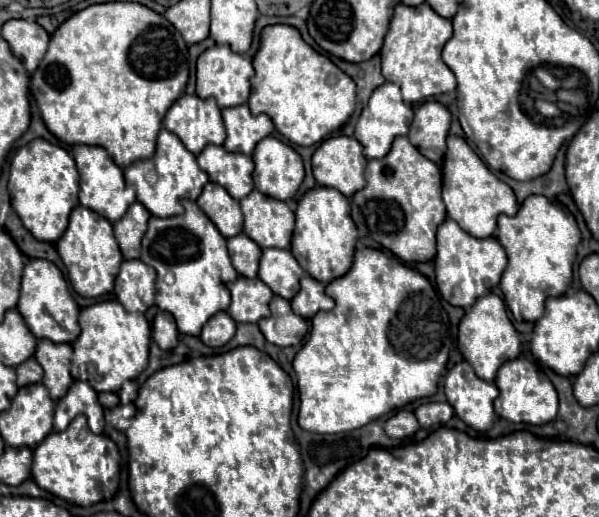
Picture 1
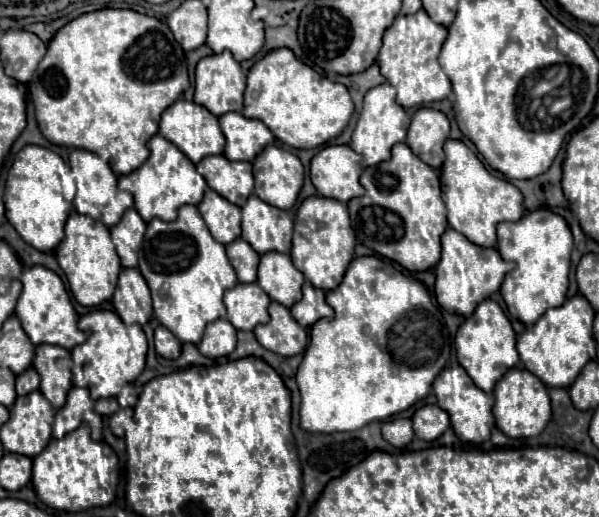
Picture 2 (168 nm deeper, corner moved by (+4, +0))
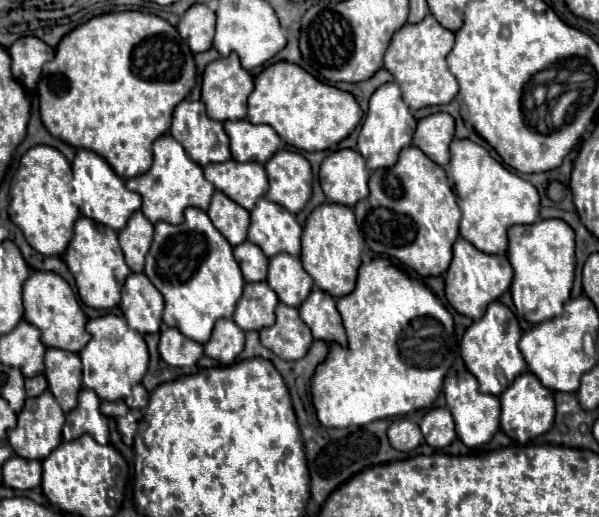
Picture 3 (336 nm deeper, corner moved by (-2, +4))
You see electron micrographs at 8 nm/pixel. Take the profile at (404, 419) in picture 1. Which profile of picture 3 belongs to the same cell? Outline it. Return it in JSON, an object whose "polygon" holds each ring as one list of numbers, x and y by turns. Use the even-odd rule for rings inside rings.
{"polygon":[[398,418,388,428,388,440,394,450,410,452,422,444,422,434,420,434,418,424,414,424,406,418]]}

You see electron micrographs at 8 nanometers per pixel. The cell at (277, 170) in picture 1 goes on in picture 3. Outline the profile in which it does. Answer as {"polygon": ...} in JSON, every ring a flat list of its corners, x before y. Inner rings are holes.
{"polygon":[[280,150,264,164,264,168,270,182,266,198,292,214,298,214,312,196,310,162,300,152]]}

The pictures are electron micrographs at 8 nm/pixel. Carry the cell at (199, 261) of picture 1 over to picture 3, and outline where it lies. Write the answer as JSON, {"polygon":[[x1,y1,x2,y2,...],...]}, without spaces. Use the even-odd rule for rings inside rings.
{"polygon":[[188,208,184,222,178,226,168,222,154,226,154,242,146,254,144,274,164,296,164,324,178,328,184,336,200,344,210,340,216,320,232,318,244,288,232,246,214,228,208,214,196,208]]}

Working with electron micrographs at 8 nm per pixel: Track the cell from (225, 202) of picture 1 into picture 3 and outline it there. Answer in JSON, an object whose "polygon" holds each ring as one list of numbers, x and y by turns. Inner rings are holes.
{"polygon":[[214,192,210,208,206,212,212,218,212,222,216,222,220,234,224,234,228,242,232,242,232,246,238,246,240,242,246,240,246,230,250,224,248,210,232,202,228,196]]}

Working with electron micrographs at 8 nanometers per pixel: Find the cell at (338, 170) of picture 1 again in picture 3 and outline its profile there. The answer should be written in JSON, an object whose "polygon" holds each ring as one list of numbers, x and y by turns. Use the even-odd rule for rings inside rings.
{"polygon":[[336,150,328,158,324,158,320,166,320,184,328,202,342,204,348,208,354,208,358,200,368,196,368,176,370,172,364,166,364,158,360,158,360,154,354,150]]}

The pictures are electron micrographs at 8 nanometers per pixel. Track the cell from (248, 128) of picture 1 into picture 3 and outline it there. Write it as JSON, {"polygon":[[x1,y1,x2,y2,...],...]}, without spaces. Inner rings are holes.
{"polygon":[[248,120,226,122,224,130,230,138,232,158,238,162,266,164,280,150,280,136,266,124,252,124]]}

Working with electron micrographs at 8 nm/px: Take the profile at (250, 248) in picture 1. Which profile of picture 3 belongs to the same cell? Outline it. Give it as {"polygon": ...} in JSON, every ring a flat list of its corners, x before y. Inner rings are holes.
{"polygon":[[242,242,234,246,236,262,240,262,240,270,246,282,262,282,268,276,268,258,266,254,252,242]]}

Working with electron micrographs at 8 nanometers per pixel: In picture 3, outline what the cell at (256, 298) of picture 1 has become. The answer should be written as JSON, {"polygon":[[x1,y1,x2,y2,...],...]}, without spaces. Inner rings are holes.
{"polygon":[[248,282,234,310,234,322,244,330,260,330,274,324,276,292,266,282]]}

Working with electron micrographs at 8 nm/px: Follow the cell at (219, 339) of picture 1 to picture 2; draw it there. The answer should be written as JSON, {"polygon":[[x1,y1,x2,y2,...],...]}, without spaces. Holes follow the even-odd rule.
{"polygon":[[224,318,210,322,204,330,204,338,198,344,198,350,208,358,224,358,236,346,236,330]]}

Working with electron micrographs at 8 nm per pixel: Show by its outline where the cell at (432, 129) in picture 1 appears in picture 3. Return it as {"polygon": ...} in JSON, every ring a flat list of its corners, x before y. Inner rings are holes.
{"polygon":[[446,112,426,116,418,122,414,146,420,148,432,162,446,166,450,162,450,142,454,138,454,118]]}

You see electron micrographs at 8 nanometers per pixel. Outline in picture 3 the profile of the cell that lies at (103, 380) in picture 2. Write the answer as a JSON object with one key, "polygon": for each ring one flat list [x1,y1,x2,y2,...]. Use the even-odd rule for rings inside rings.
{"polygon":[[114,314,88,320,86,330,92,334,92,340,80,352,84,364,84,386,94,390,100,400,126,398,132,386,140,384,148,370,148,348,142,334,136,334,136,330]]}

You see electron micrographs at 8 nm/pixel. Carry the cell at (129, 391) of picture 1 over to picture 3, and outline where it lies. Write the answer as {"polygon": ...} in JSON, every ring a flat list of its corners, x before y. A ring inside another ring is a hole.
{"polygon":[[138,384,132,388,132,394,126,398,126,402,128,402,128,408,144,408,148,404,148,392,144,390,142,384]]}

